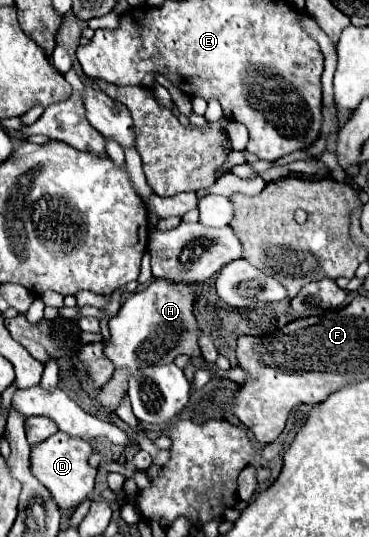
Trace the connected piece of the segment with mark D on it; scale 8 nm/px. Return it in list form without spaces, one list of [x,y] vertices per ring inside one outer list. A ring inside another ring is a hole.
[[[57,432],[49,436],[45,444],[37,444],[37,448],[31,448],[33,476],[53,494],[53,500],[61,510],[73,510],[75,506],[79,506],[83,500],[91,496],[97,470],[91,468],[87,460],[93,452],[95,448],[87,440],[73,440],[63,432]]]

